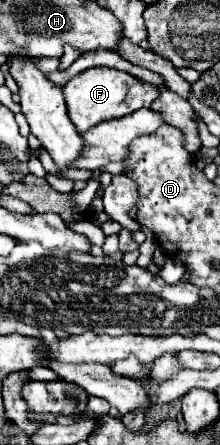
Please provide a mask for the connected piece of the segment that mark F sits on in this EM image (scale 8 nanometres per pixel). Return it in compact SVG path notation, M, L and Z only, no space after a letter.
M110 67L86 69L64 85L64 99L68 105L70 121L82 133L102 121L108 121L114 117L124 117L142 107L150 107L150 101L154 101L156 95L158 95L158 89L154 85L140 81L140 79L132 77L130 73L110 69Z

